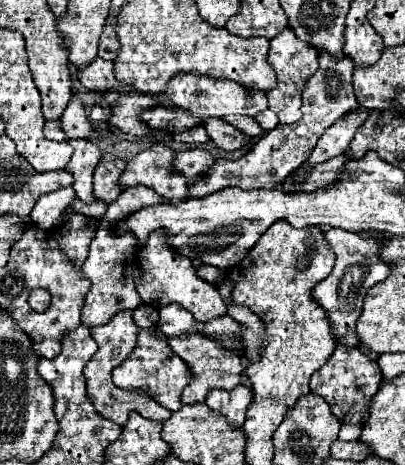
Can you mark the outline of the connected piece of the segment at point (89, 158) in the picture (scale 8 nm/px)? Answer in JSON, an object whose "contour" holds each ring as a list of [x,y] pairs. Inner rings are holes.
{"contour":[[[72,139],[68,143],[74,147],[74,155],[72,155],[72,161],[68,163],[66,171],[74,177],[72,187],[76,191],[76,197],[82,199],[84,203],[90,203],[90,201],[94,201],[92,173],[102,157],[102,151],[90,139]]]}

